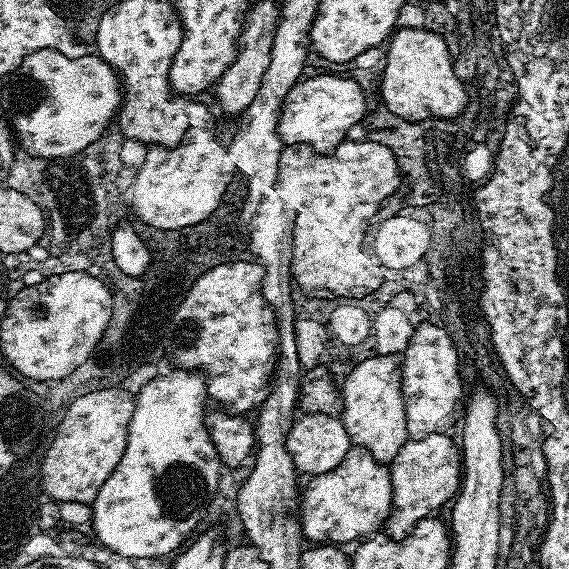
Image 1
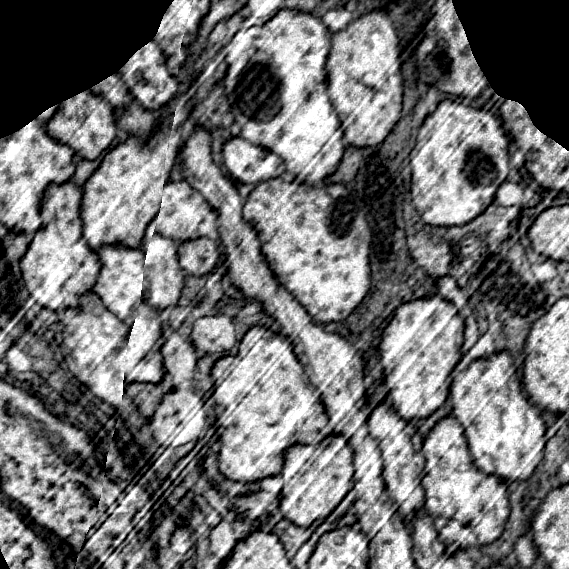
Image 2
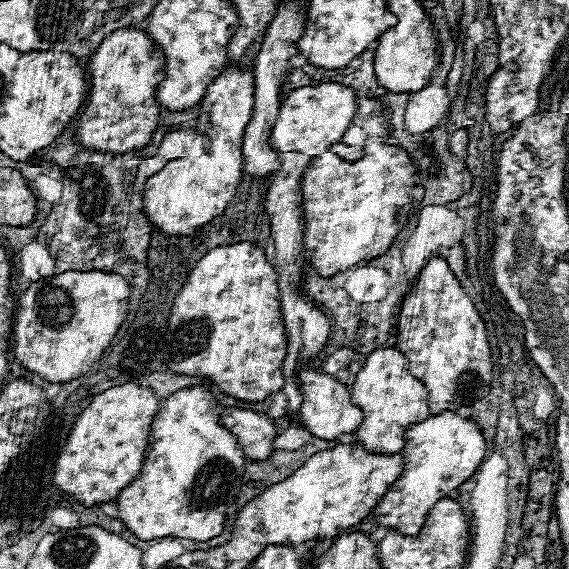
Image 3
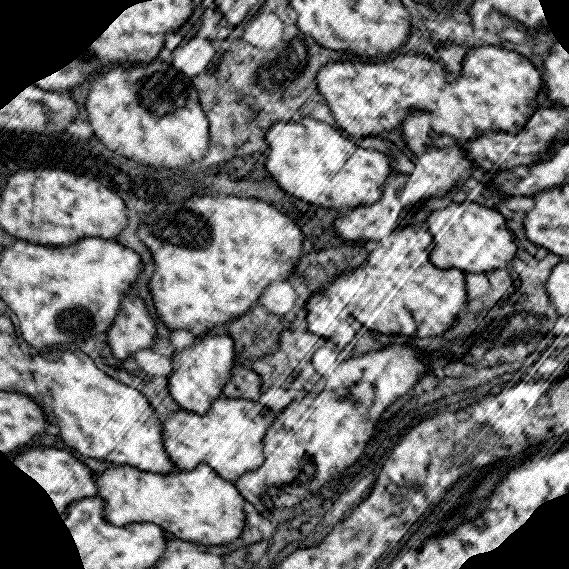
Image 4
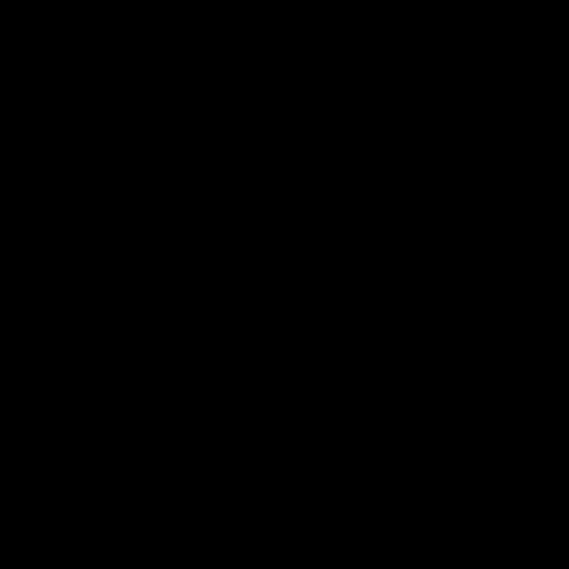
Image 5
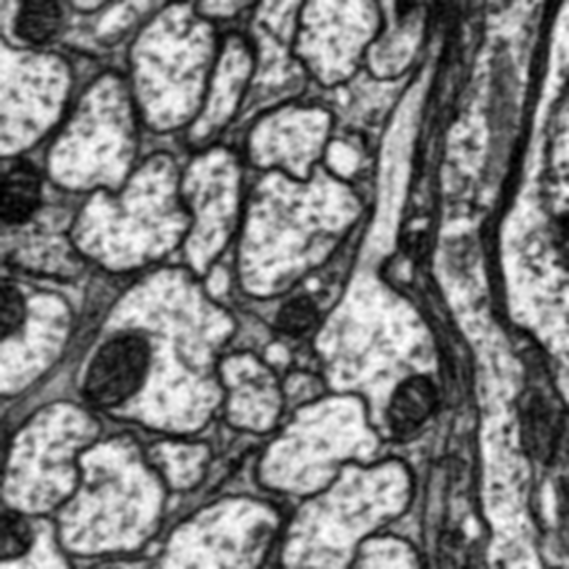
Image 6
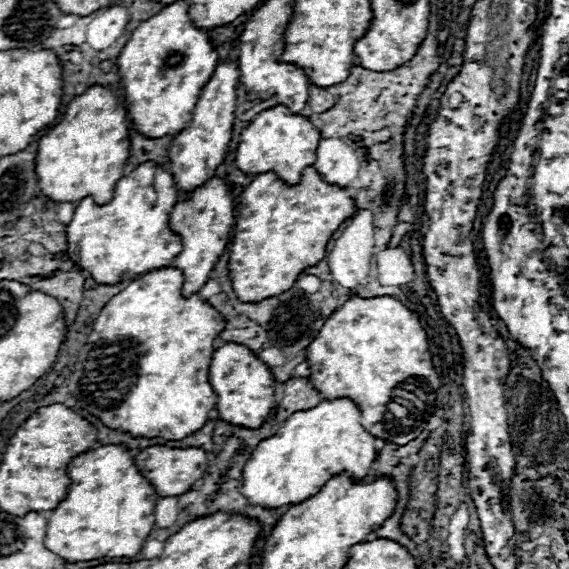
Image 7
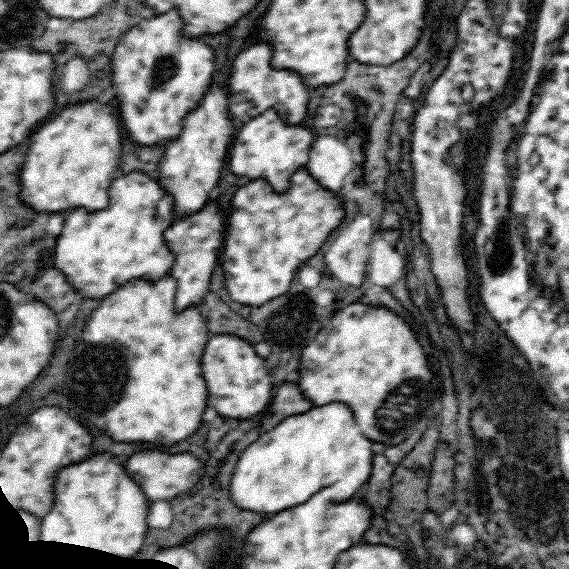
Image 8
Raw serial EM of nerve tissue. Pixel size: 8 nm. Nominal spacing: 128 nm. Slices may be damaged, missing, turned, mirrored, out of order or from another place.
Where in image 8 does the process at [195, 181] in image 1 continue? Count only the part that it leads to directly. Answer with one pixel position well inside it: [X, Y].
[100, 251]

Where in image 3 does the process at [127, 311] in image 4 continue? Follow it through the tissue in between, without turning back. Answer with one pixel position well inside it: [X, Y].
[256, 431]

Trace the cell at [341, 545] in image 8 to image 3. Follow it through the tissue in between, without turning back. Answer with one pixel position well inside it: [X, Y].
[440, 456]

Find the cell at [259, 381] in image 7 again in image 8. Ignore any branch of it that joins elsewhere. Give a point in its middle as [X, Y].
[239, 385]

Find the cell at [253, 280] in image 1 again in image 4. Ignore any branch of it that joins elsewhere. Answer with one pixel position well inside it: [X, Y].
[213, 259]

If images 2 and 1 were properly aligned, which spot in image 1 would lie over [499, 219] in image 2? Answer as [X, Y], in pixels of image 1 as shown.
[45, 260]

